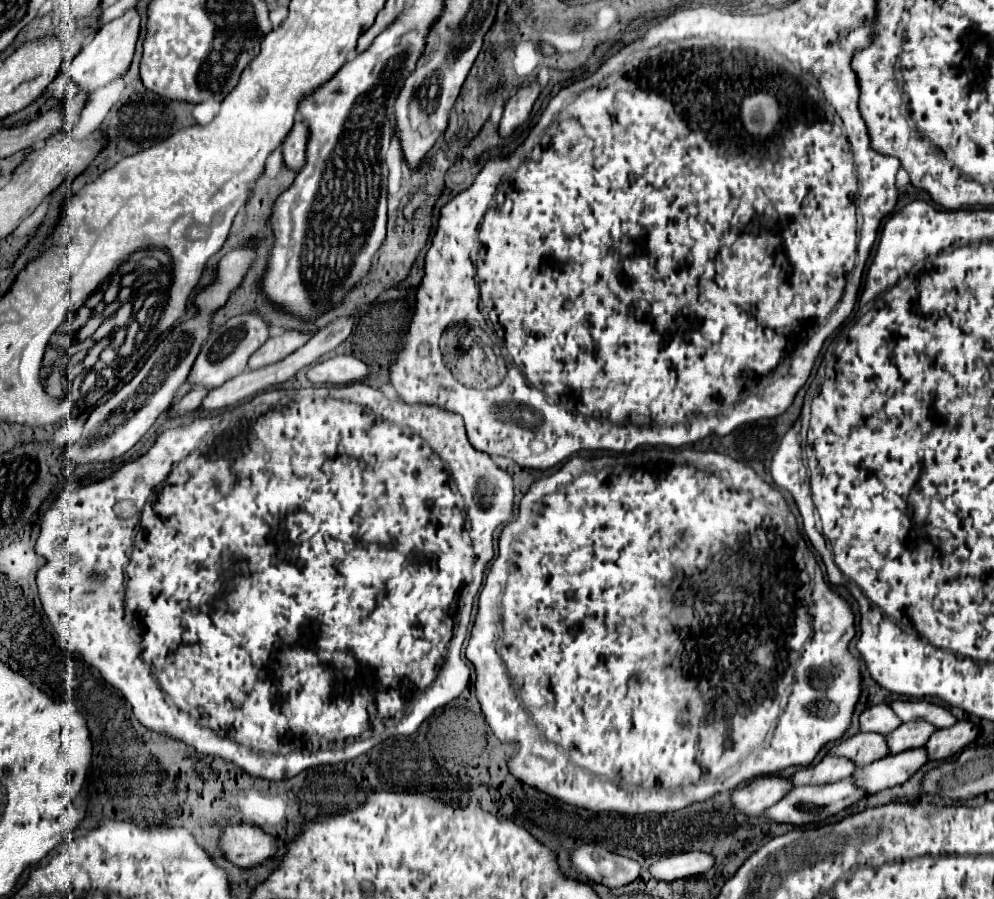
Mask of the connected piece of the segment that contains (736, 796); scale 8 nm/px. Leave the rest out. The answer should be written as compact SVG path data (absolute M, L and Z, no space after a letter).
M780 776L754 778L746 786L732 790L730 802L738 812L746 816L758 816L760 812L764 812L764 808L776 804L776 800L780 800L780 796L784 796L790 786L790 780Z

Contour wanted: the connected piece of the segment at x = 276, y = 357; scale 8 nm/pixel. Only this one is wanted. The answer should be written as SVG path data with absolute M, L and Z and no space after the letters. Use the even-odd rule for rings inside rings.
M294 330L290 332L282 332L278 336L268 338L262 348L258 348L250 360L248 360L248 368L250 370L258 370L258 368L266 368L274 362L284 360L288 354L292 354L294 350L298 350L310 336L308 334L298 334Z

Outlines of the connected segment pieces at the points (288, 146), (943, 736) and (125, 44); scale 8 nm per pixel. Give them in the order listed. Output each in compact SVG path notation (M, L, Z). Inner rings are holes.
M296 122L292 132L282 144L284 162L292 172L300 172L300 168L306 162L306 142L308 142L308 128L304 128L302 122Z
M956 722L950 728L936 730L924 744L924 750L930 760L946 760L958 754L960 750L964 750L964 746L972 744L976 734L978 734L978 726L970 722Z
M128 10L120 18L102 24L100 30L94 34L92 42L88 42L76 58L62 64L62 74L70 76L78 84L80 92L90 96L98 88L110 84L112 80L116 80L128 72L132 56L134 56L138 32L140 32L140 16L134 10Z

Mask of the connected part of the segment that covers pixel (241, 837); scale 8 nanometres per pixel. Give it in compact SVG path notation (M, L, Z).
M254 824L228 826L220 838L220 848L232 864L242 868L258 866L278 852L276 838Z

